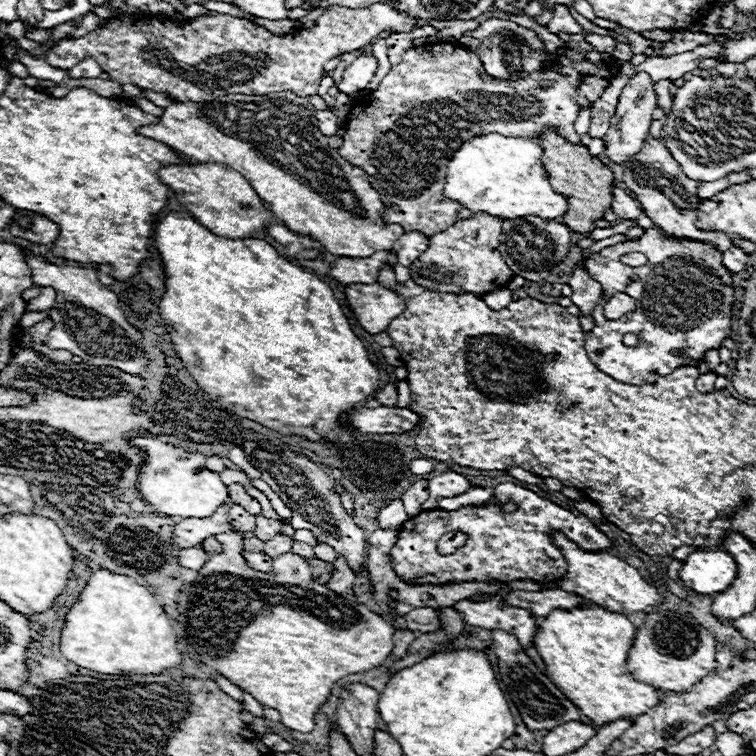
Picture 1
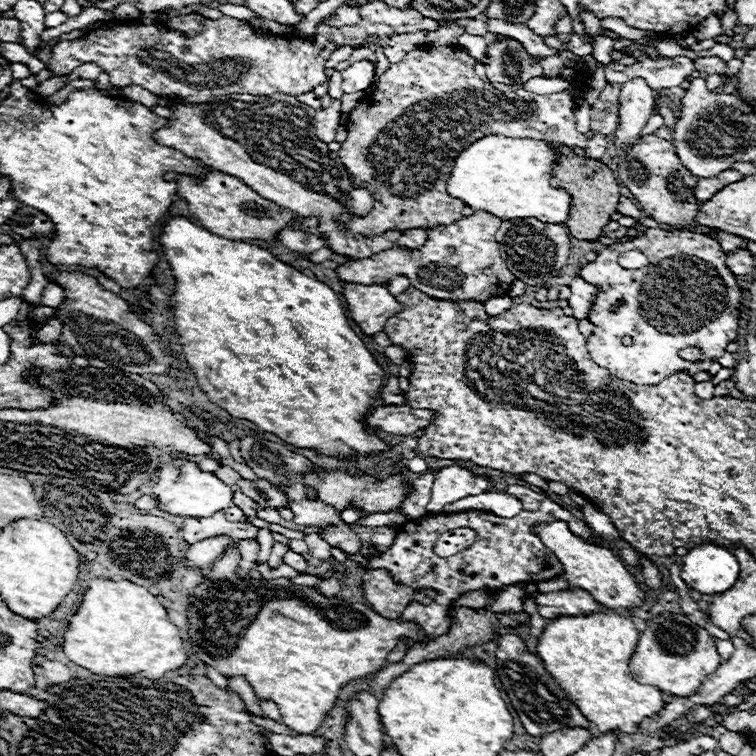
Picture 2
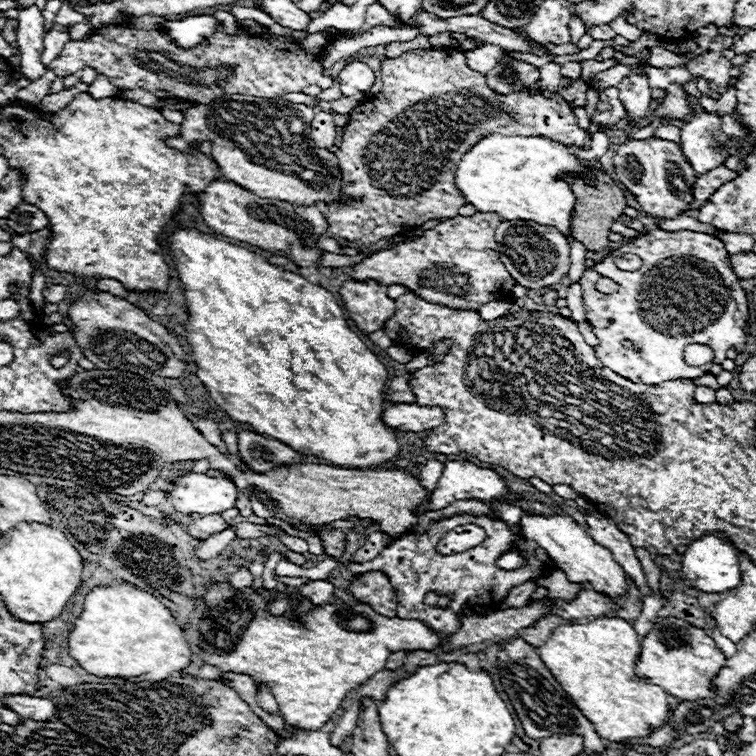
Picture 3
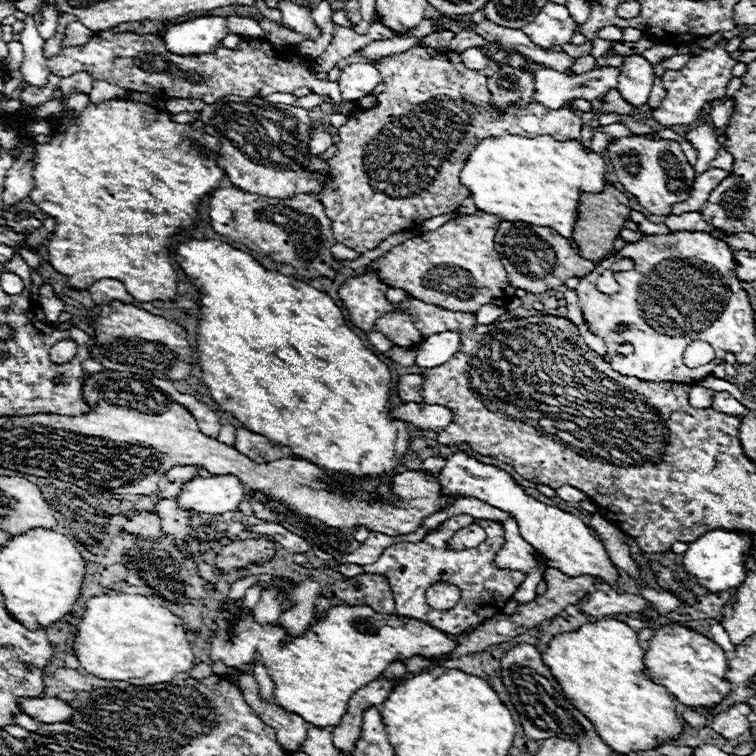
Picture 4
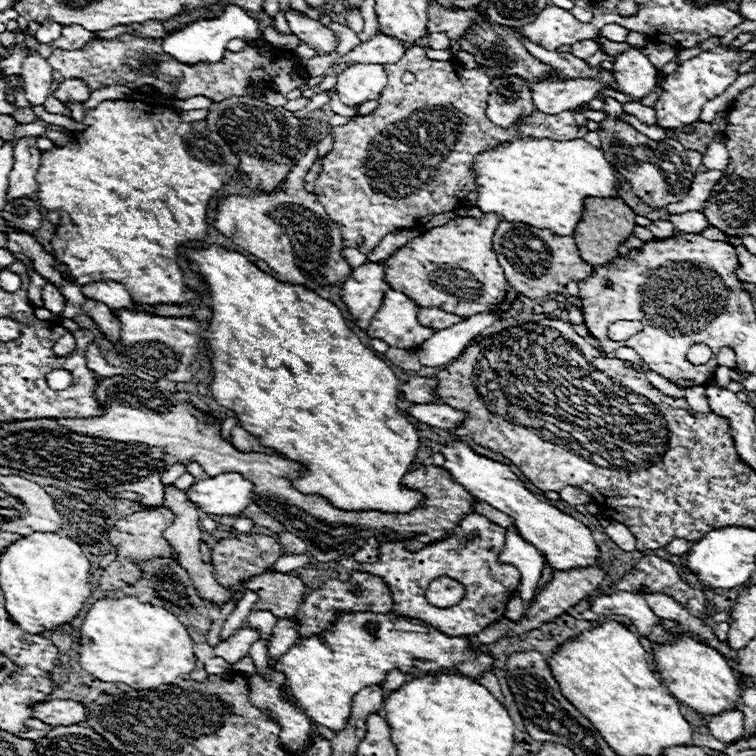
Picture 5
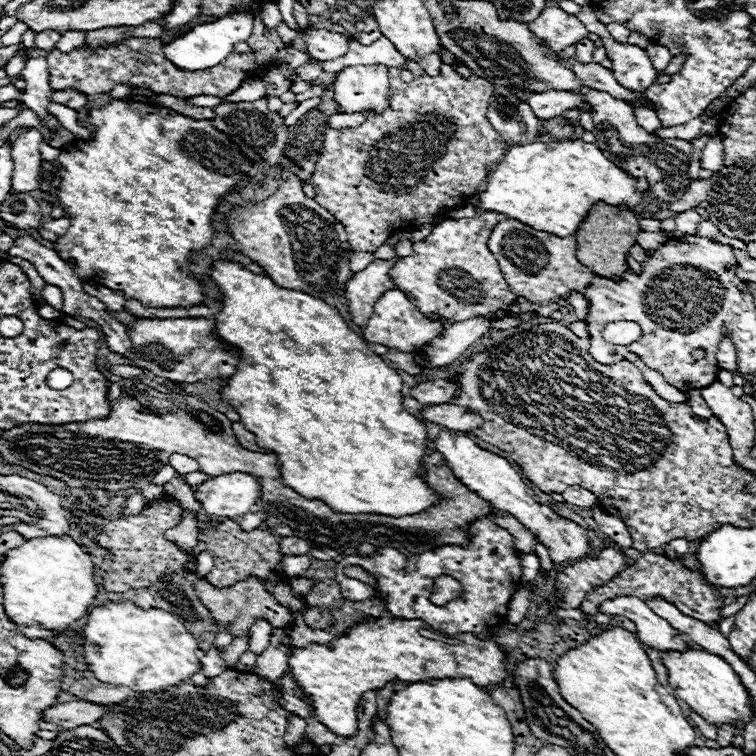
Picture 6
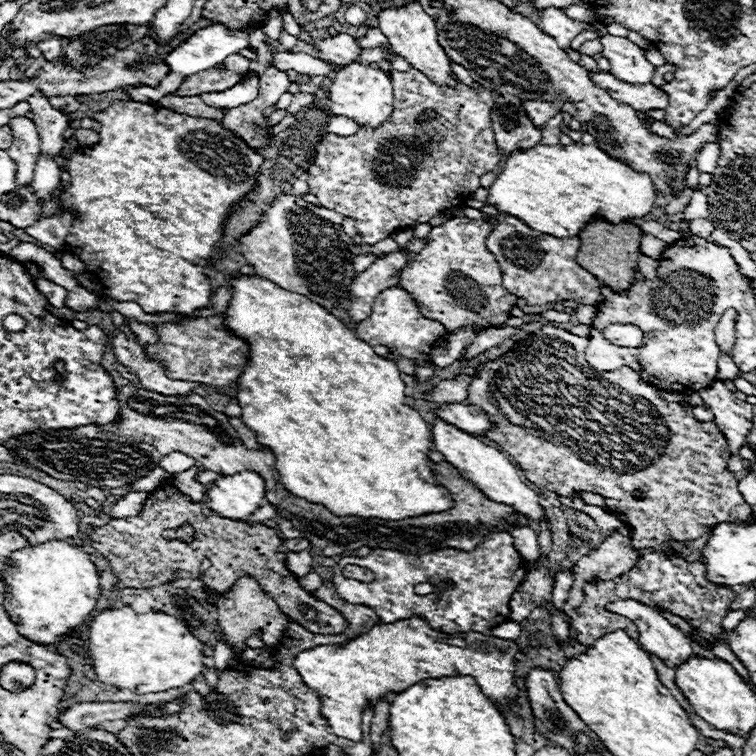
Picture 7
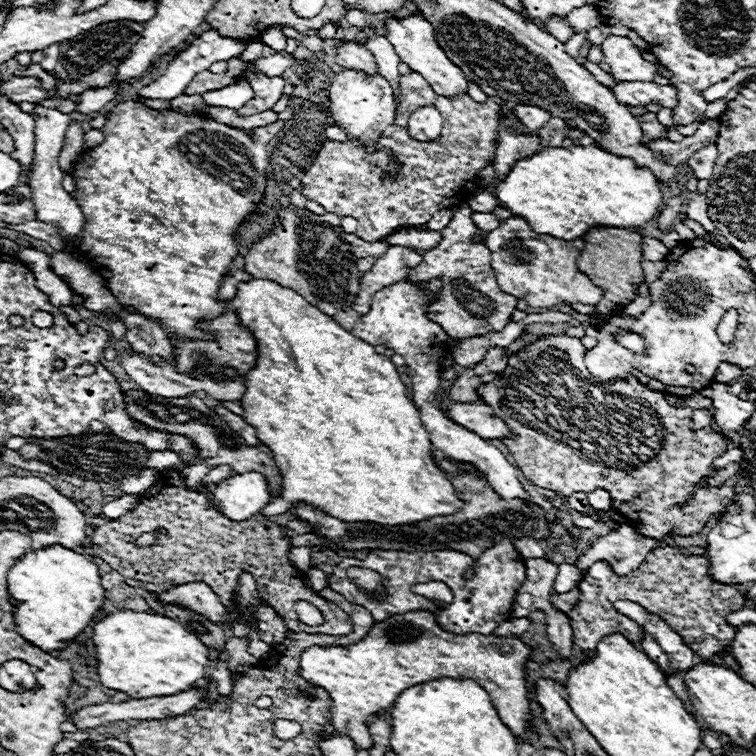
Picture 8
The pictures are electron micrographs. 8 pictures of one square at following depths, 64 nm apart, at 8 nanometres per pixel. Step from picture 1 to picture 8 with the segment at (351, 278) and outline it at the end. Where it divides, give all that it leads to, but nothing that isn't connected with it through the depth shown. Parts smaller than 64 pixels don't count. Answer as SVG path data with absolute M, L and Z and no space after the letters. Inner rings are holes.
M458 204L456 208L452 208L452 212L454 216L450 224L440 230L442 238L438 246L424 252L422 262L416 268L412 268L412 272L408 272L406 280L426 282L432 278L440 278L442 288L438 298L428 306L428 318L438 322L450 338L466 340L472 336L502 330L510 322L518 300L500 290L494 268L490 264L492 252L486 248L486 244L482 240L480 242L472 240L478 228L470 218L472 210L468 208L468 204Z

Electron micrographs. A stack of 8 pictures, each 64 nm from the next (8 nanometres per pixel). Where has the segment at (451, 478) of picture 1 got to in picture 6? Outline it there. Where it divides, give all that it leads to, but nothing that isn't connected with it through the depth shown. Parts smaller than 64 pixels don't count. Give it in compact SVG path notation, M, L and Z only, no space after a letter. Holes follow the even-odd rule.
M442 430L438 440L436 440L436 450L444 456L446 466L452 468L454 476L468 486L468 490L476 492L482 500L490 502L494 508L514 516L526 530L530 530L536 538L538 544L544 544L550 552L550 558L554 564L564 566L570 564L572 560L586 560L590 552L590 540L588 532L562 516L558 516L552 508L540 504L540 498L522 482L522 478L516 474L512 464L492 452L486 452L474 444L468 436L460 436L452 430Z

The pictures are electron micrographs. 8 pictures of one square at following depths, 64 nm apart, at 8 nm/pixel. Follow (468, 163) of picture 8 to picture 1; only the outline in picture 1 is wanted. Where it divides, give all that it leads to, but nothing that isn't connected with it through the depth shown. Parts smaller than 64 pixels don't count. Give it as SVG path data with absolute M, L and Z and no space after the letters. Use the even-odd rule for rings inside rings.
M424 44L420 48L406 50L400 64L390 68L380 86L354 104L346 120L344 142L338 152L350 164L356 164L368 172L368 182L376 190L380 190L380 194L384 196L384 204L388 204L388 212L384 218L388 224L400 224L406 232L422 232L430 238L452 226L458 220L456 212L462 208L460 204L442 196L448 166L446 150L450 152L460 148L460 144L468 136L480 136L480 132L500 132L504 136L534 138L544 126L554 126L569 142L580 144L580 136L574 128L574 122L578 118L576 106L592 106L602 96L602 92L610 86L610 80L614 78L612 66L612 60L602 60L600 66L592 64L586 52L576 52L568 48L566 52L558 54L552 68L532 72L526 78L484 80L484 64L474 52L462 48L460 44ZM540 82L550 82L550 86L540 88Z

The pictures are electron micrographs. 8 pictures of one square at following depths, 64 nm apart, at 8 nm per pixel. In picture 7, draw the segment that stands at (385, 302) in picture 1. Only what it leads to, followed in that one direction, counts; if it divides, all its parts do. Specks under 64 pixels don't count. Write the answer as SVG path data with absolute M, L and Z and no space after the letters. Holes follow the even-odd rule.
M392 252L384 258L376 258L376 262L360 272L354 282L352 282L352 306L350 306L350 316L352 320L358 324L362 320L366 320L372 312L372 304L374 304L374 298L386 290L386 288L392 288L396 286L398 282L398 272L402 268L402 264L406 264L410 258L402 252Z

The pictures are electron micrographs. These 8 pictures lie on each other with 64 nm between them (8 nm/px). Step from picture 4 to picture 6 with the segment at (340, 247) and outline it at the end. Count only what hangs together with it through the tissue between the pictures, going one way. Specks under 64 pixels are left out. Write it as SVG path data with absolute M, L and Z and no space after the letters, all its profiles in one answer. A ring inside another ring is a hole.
M350 252L350 268L356 272L356 270L362 270L366 268L370 262L374 260L374 256L370 252Z

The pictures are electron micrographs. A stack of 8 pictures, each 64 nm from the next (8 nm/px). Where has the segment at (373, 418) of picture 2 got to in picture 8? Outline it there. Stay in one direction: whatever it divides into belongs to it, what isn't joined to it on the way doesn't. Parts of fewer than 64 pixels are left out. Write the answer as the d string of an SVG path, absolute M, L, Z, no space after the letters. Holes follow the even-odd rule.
M448 404L448 418L464 426L470 432L476 432L482 438L504 438L510 434L508 426L492 416L492 410L486 404Z

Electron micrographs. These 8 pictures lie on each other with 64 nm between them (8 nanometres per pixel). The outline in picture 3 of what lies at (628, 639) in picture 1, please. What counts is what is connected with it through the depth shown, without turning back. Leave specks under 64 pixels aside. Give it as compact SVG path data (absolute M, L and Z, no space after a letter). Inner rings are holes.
M600 616L588 622L558 624L546 644L536 650L572 704L588 716L602 738L618 744L628 738L644 738L650 734L650 726L664 724L670 710L668 694L660 686L640 682L634 674L640 636L630 622Z

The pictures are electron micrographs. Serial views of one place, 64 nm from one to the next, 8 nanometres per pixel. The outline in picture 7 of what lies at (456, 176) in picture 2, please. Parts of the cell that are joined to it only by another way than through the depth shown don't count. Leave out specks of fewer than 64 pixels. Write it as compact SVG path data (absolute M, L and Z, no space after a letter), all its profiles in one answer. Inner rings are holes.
M574 142L570 146L536 144L528 150L514 150L500 166L496 180L488 188L488 206L520 218L532 230L572 238L594 218L606 216L610 222L638 220L654 204L656 188L648 174L638 174L626 164L610 158L596 144Z

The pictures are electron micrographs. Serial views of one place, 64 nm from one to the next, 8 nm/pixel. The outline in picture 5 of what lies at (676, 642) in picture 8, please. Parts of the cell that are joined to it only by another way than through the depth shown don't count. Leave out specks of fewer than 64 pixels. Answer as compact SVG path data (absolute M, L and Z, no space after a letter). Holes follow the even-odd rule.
M616 592L616 594L610 594L610 596L596 596L590 604L590 610L594 614L600 614L600 616L610 616L610 614L628 616L636 624L638 634L648 636L652 642L664 644L664 642L672 640L672 636L668 634L666 628L656 626L658 618L650 610L650 606L646 604L642 594Z

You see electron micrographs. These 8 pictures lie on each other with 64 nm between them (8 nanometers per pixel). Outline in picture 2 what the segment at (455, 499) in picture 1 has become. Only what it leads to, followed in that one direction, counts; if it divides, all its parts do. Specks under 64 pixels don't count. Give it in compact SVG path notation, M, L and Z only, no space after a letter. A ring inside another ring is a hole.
M484 492L484 494L474 494L468 496L460 502L450 502L448 506L444 506L444 512L460 512L460 510L490 510L496 512L498 516L516 516L520 512L520 502L504 492Z

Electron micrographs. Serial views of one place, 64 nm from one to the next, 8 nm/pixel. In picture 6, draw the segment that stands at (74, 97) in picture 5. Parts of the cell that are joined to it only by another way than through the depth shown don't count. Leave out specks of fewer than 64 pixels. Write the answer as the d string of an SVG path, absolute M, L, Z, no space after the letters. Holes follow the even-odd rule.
M66 88L66 90L58 90L52 94L52 100L58 102L58 104L64 104L68 108L82 108L86 102L88 102L88 96L80 90L74 90L74 88Z

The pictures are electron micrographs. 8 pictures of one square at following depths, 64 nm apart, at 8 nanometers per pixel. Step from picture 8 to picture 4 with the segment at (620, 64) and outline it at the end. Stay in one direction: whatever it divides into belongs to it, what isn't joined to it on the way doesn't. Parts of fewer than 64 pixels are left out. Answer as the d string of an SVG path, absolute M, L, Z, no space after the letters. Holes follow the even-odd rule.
M634 54L634 56L626 56L626 64L622 64L620 68L622 74L616 90L630 106L642 108L644 104L648 104L648 96L652 90L652 80L654 80L652 64L642 56Z

